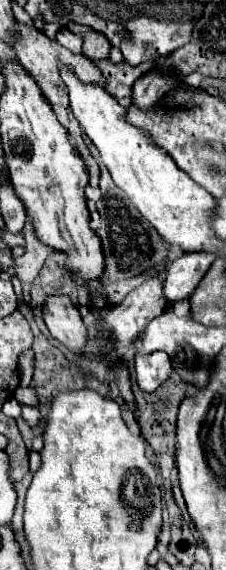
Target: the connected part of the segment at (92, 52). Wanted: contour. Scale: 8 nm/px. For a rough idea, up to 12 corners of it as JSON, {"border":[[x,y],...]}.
{"border":[[88,26],[68,28],[84,40],[82,54],[90,60],[104,60],[110,42]]}

